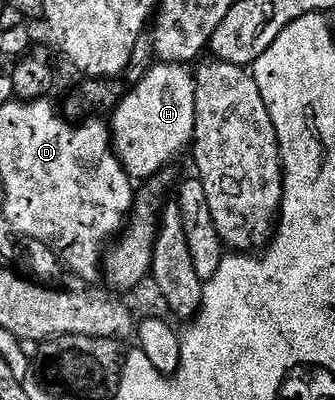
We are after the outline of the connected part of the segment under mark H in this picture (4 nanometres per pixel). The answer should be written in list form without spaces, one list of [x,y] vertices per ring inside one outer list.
[[[156,62],[147,76],[120,98],[109,126],[115,156],[132,180],[147,181],[170,168],[171,162],[186,147],[188,150],[195,138],[194,74],[182,63]]]

